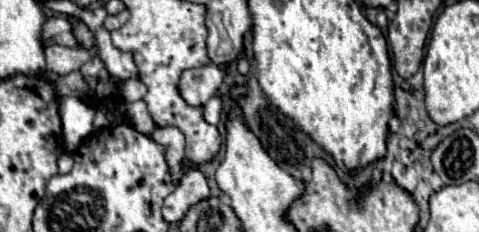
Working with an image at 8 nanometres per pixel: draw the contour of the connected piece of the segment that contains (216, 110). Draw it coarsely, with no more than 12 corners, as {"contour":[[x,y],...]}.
{"contour":[[213,95],[205,105],[205,119],[219,125],[225,97]]}

